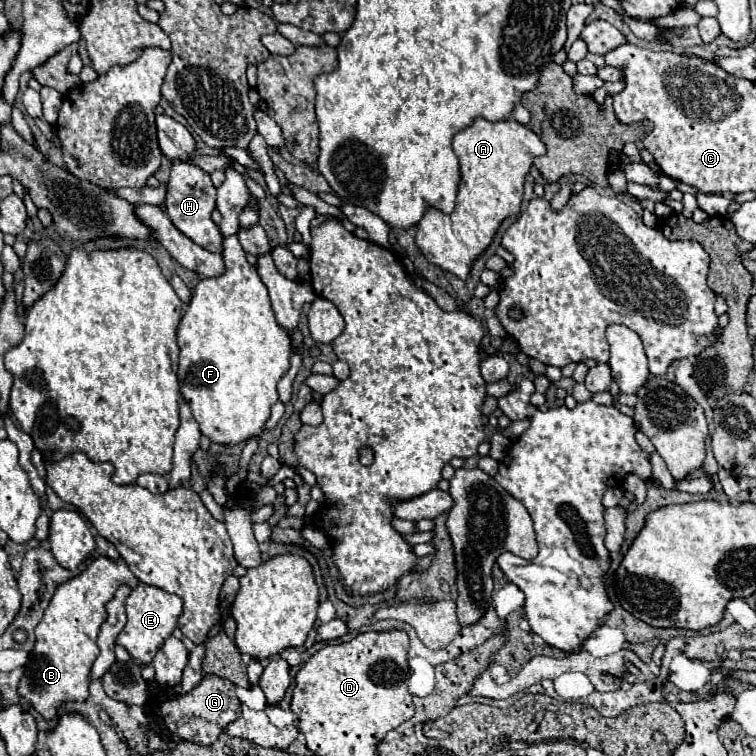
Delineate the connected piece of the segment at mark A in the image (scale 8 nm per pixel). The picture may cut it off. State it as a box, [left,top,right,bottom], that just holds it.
[417,118,545,278]

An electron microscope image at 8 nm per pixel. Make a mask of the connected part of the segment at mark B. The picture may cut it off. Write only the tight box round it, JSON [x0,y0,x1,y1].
[19,556,139,718]

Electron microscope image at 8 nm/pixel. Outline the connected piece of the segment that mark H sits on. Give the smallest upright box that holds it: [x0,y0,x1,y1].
[165,162,223,252]

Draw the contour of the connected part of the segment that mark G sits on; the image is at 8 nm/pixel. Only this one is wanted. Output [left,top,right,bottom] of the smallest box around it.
[161,676,241,746]

